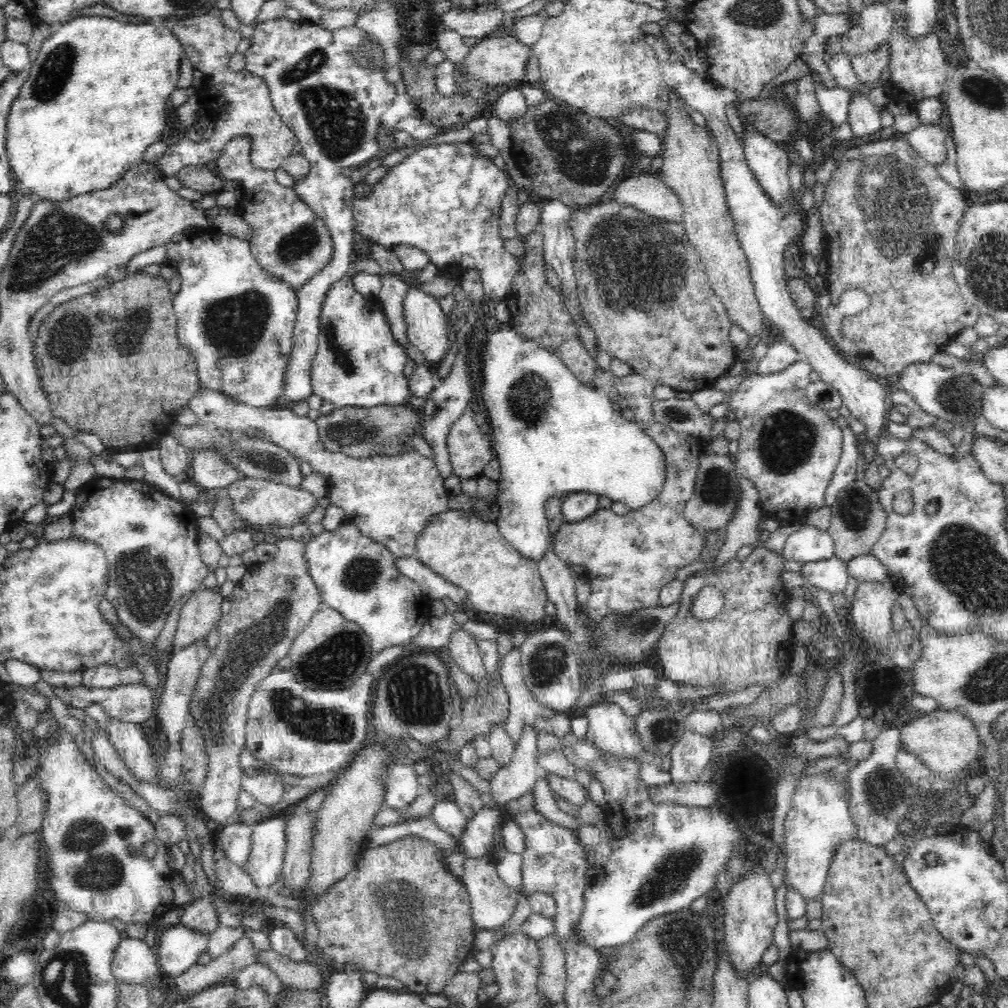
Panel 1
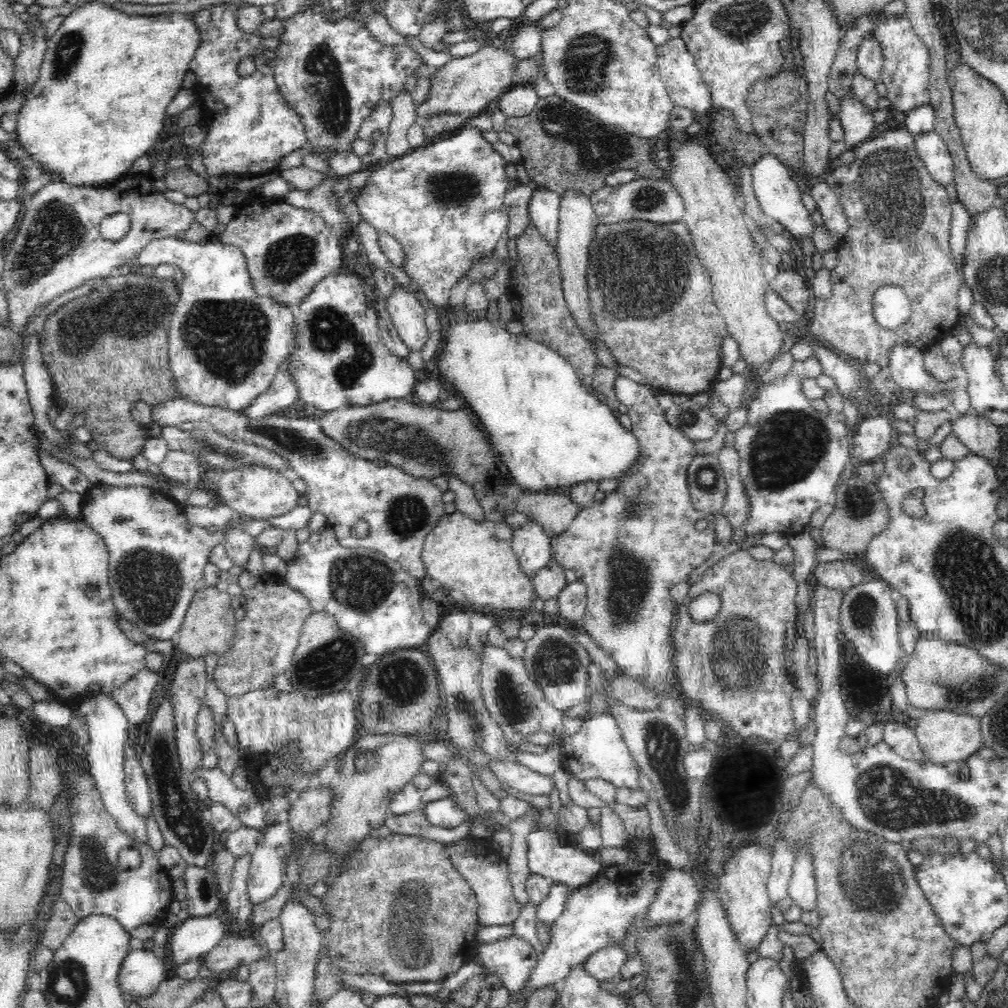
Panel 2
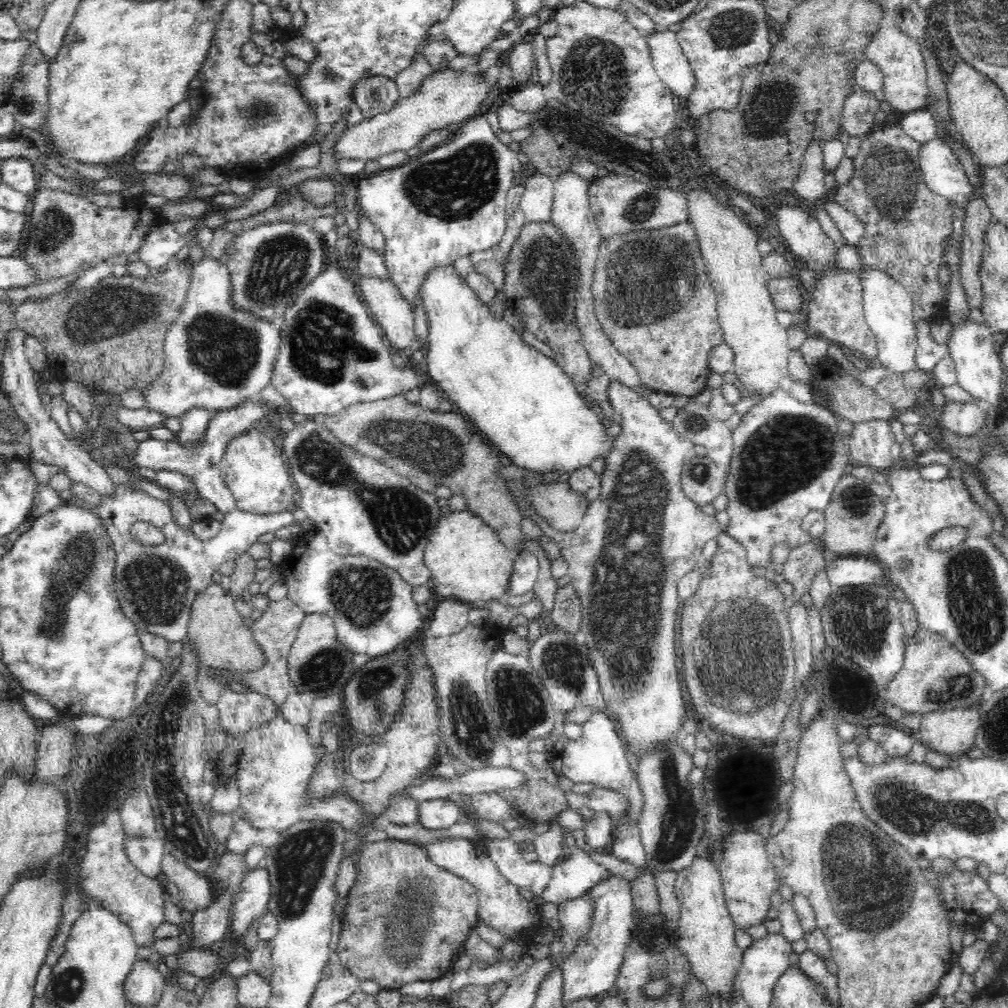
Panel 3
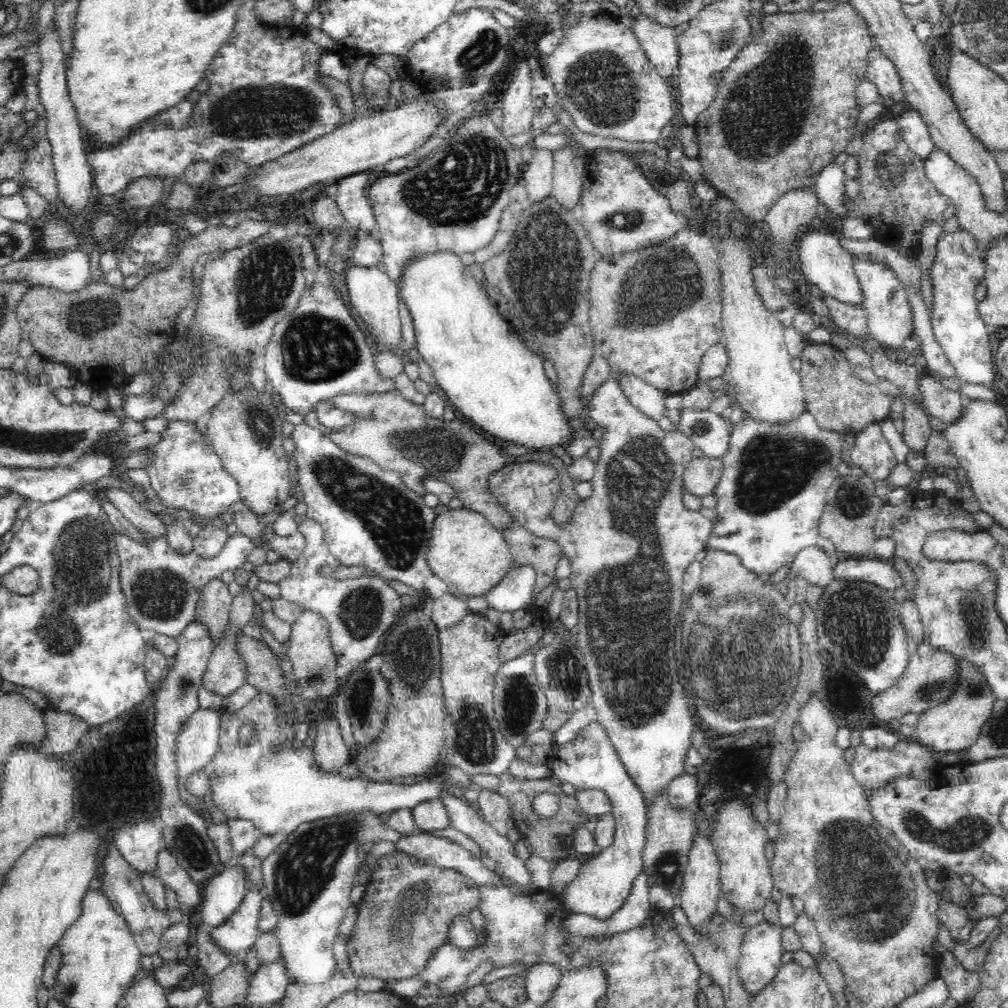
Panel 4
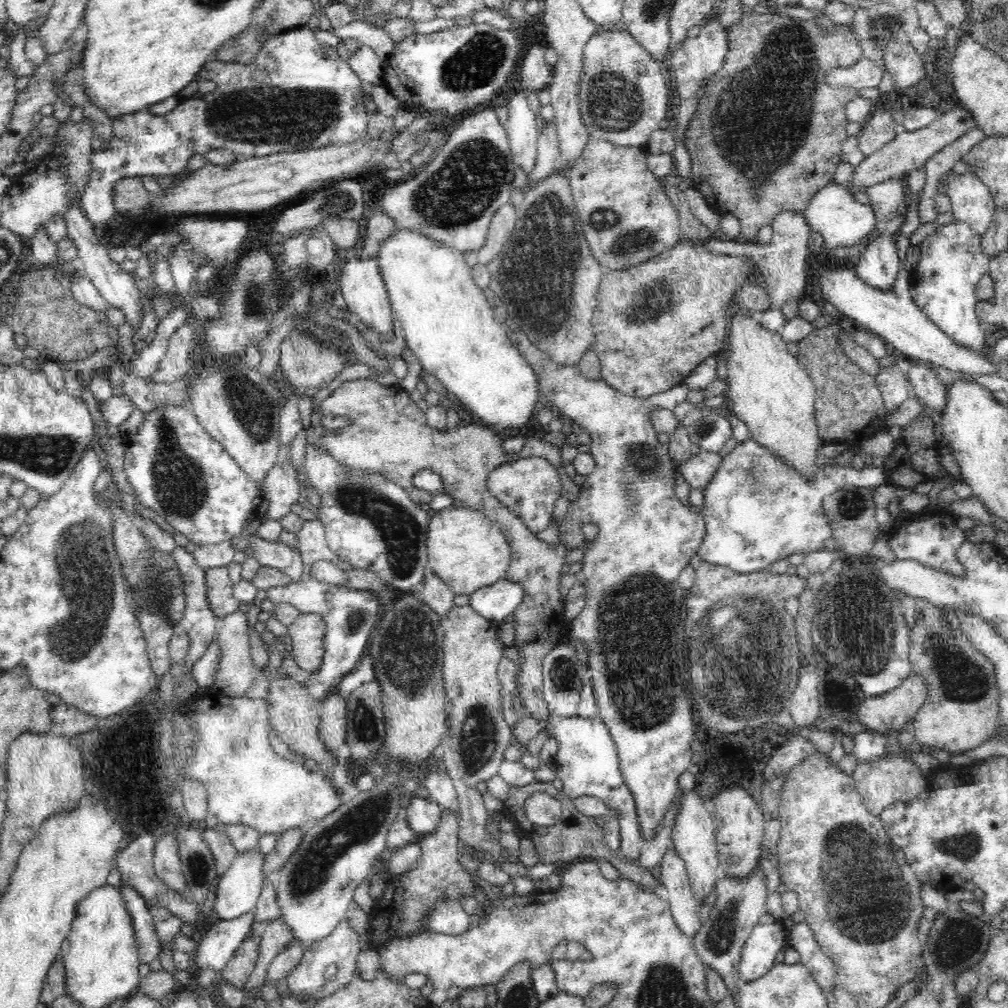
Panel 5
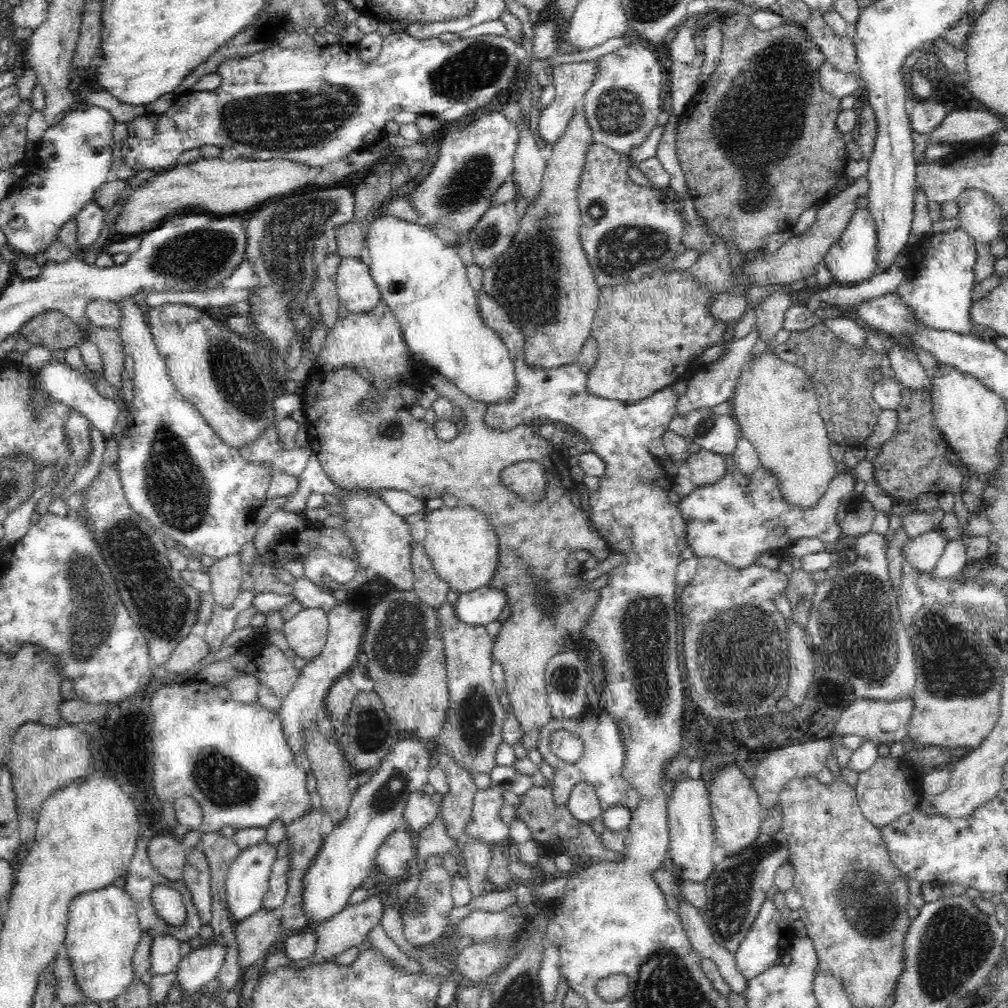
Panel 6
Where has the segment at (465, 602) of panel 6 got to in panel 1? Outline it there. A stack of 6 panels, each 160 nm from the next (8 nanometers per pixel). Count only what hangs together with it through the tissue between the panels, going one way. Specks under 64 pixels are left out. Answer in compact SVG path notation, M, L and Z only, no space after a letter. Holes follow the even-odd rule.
M502 324L500 332L487 334L485 342L481 342L482 337L477 337L475 345L475 358L479 362L480 379L476 380L480 383L480 394L482 394L481 403L484 406L484 415L486 420L492 426L492 441L494 458L500 462L501 474L498 484L500 484L500 494L498 494L498 504L500 504L500 516L498 516L498 528L500 533L507 542L520 552L520 555L527 556L528 559L542 559L549 550L549 544L552 540L552 532L550 531L550 522L546 518L544 505L547 500L552 497L562 495L562 493L588 493L596 494L597 497L606 496L613 502L624 502L628 505L631 512L646 508L656 497L660 496L664 488L664 480L667 477L667 467L665 466L664 454L660 451L659 444L647 434L646 431L640 429L633 421L622 418L621 412L612 410L614 403L610 400L609 394L604 391L598 392L596 388L588 388L588 385L581 383L574 374L565 368L560 357L551 353L544 347L520 337L510 324Z

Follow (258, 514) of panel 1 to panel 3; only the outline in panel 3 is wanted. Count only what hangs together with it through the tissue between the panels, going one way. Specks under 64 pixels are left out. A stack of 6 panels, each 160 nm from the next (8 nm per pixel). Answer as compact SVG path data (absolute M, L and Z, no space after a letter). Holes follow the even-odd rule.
M257 425L242 435L232 438L219 464L221 476L238 509L252 514L276 514L286 511L293 502L297 487L284 464L277 436L269 434L269 426Z

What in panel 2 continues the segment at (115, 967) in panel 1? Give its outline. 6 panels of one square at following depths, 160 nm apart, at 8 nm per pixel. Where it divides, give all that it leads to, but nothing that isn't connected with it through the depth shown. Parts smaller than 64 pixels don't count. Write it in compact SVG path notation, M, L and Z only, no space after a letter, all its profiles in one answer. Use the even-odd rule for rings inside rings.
M132 948L122 960L119 987L124 994L130 994L132 997L146 997L154 994L158 990L159 984L166 977L167 973L162 959L155 956L153 952L148 952L148 950L133 950Z

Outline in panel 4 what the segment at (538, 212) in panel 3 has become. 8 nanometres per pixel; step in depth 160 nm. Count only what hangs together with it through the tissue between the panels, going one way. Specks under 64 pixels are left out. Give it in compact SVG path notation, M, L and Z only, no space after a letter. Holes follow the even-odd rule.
M535 148L531 160L524 166L522 182L526 186L528 200L541 201L553 192L553 152Z

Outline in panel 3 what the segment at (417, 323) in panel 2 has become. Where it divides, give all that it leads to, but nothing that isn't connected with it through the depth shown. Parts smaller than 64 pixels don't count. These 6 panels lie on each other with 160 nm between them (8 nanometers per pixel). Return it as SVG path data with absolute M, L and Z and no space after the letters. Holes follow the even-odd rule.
M362 275L358 282L363 299L376 322L380 323L386 341L393 350L410 347L415 339L414 317L410 302L400 294L390 279Z

